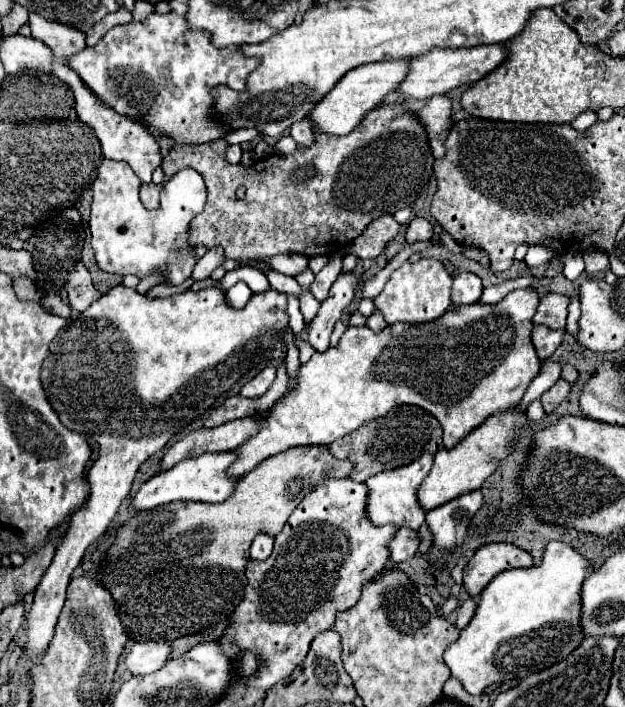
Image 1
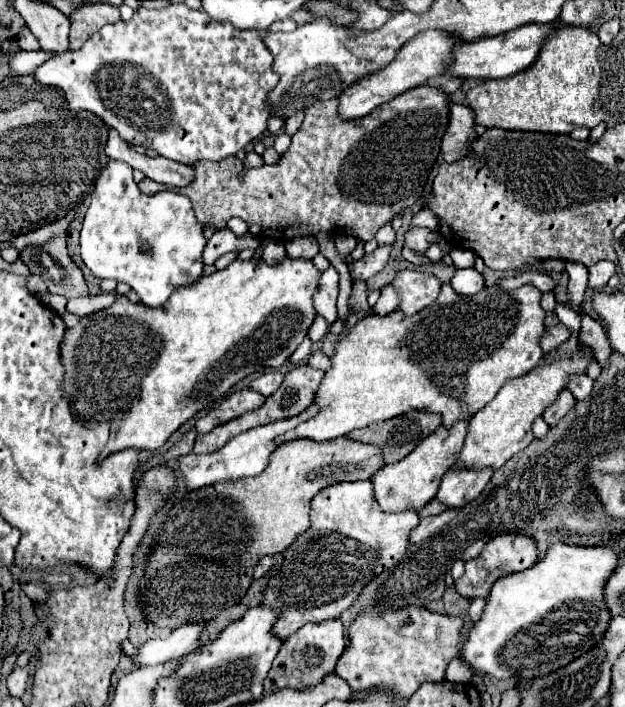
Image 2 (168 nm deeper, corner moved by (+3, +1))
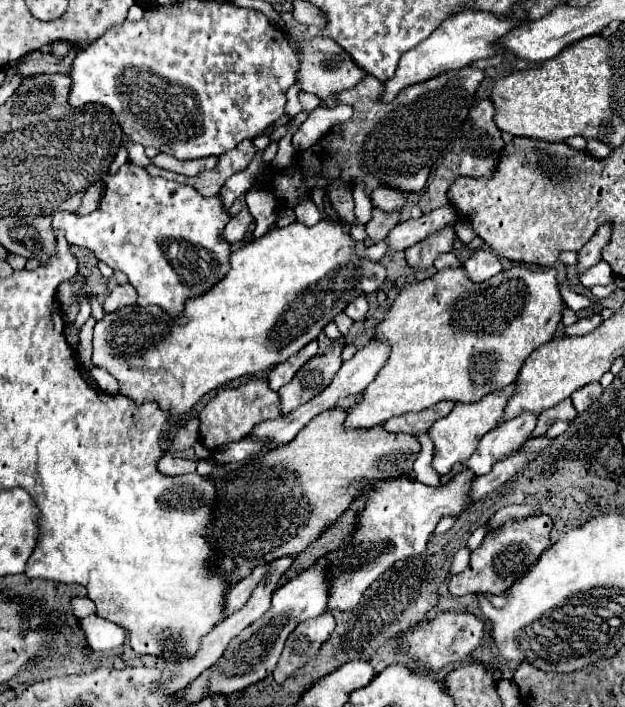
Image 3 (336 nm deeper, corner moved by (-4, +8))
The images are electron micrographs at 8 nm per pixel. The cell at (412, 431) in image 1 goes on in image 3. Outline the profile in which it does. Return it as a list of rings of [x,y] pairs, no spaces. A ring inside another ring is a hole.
[[[443,400],[443,402],[435,404],[433,408],[427,408],[427,410],[419,412],[419,414],[403,414],[403,416],[391,418],[383,426],[389,432],[407,432],[407,434],[417,436],[419,432],[427,432],[439,418],[447,416],[453,406],[455,406],[455,402]]]

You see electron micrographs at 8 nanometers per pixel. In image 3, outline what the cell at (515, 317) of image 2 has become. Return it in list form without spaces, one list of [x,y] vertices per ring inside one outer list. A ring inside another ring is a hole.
[[[513,266],[499,272],[485,284],[471,282],[463,268],[447,268],[433,278],[421,282],[409,282],[403,286],[391,310],[379,322],[375,334],[391,342],[391,356],[379,370],[377,380],[363,390],[363,400],[347,410],[347,428],[373,428],[389,418],[403,416],[407,412],[421,412],[441,400],[453,402],[479,402],[483,396],[501,390],[515,382],[519,368],[527,356],[555,336],[557,324],[563,316],[563,296],[559,292],[555,270],[529,270]]]

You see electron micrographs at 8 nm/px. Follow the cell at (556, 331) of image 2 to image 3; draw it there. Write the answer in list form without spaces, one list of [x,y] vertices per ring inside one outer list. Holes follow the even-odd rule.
[[[595,314],[595,316],[589,316],[589,318],[581,318],[577,320],[573,326],[567,326],[565,328],[565,334],[567,336],[579,336],[579,334],[587,334],[591,330],[595,330],[599,324],[601,324],[601,314]]]

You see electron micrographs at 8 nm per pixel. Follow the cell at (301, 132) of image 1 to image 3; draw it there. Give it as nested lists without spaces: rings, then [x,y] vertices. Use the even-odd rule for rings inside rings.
[[[299,92],[299,102],[301,102],[303,110],[307,110],[307,112],[315,110],[315,108],[321,104],[321,100],[319,100],[317,96],[313,96],[313,94],[307,94],[307,92]]]

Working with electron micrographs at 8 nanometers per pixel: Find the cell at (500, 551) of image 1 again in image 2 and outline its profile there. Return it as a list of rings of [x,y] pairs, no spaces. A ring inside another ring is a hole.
[[[506,533],[506,535],[498,535],[494,539],[490,539],[482,553],[470,561],[466,561],[466,571],[460,579],[456,579],[456,591],[462,597],[468,599],[476,599],[476,597],[488,597],[488,591],[492,587],[492,583],[498,577],[516,573],[516,571],[524,571],[528,567],[532,567],[538,561],[538,551],[536,551],[536,543],[530,537],[524,535],[514,535],[514,533]]]

